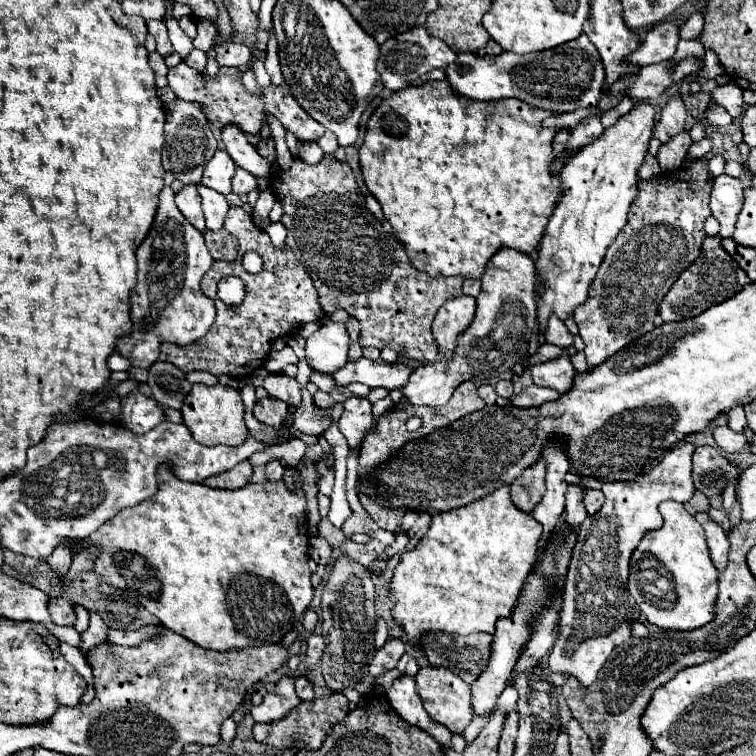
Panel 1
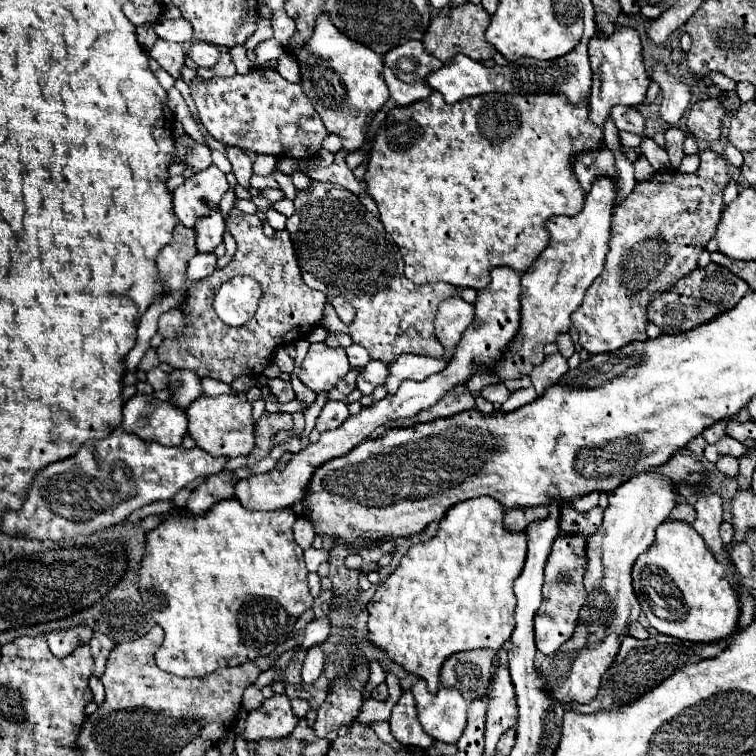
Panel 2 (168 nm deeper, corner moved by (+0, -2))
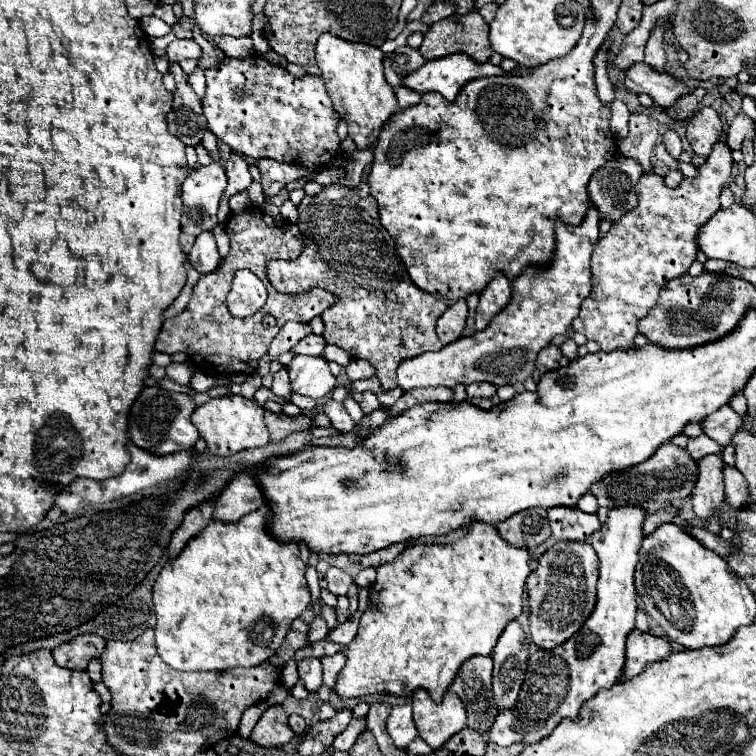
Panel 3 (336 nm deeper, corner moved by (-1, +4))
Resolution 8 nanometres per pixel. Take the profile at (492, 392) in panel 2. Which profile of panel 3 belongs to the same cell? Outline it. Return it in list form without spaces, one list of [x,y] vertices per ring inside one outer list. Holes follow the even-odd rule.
[[[476,382],[466,386],[466,396],[468,398],[492,398],[496,394],[496,386],[488,382]]]

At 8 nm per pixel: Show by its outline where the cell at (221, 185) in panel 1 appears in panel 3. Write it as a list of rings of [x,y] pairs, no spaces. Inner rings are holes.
[[[218,162],[200,166],[182,184],[182,232],[198,236],[212,230],[218,220],[218,202],[226,188],[226,174]]]

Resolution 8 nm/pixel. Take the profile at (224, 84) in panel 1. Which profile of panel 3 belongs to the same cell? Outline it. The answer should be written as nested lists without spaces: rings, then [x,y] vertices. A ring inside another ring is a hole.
[[[248,56],[248,58],[224,58],[218,66],[204,72],[206,74],[206,96],[202,100],[204,116],[210,130],[218,140],[228,144],[234,152],[250,156],[254,160],[270,158],[294,166],[304,166],[308,170],[320,172],[326,166],[334,164],[340,156],[340,138],[336,134],[336,124],[340,120],[338,112],[332,108],[332,100],[326,92],[324,78],[306,74],[304,78],[292,76],[286,68],[270,64],[266,58]]]

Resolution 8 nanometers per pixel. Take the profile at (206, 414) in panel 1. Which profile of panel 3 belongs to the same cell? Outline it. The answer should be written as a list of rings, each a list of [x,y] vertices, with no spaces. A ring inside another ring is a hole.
[[[222,396],[198,406],[192,414],[192,424],[198,428],[200,436],[208,444],[208,452],[216,456],[230,456],[246,448],[264,446],[270,442],[268,428],[264,424],[264,408],[256,400],[246,400],[242,396]]]

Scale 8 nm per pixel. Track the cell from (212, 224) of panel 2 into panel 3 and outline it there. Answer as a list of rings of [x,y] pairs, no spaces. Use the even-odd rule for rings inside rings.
[[[212,232],[198,234],[196,244],[192,246],[188,258],[190,258],[192,268],[196,268],[200,274],[210,274],[220,266],[222,258],[220,258],[220,254],[216,250],[216,242],[214,242]]]

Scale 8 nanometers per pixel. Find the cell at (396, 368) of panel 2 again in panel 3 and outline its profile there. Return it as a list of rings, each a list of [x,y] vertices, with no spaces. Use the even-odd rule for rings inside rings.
[[[590,206],[580,226],[556,222],[556,252],[548,266],[530,266],[512,280],[512,300],[496,314],[484,332],[462,336],[438,352],[426,352],[412,360],[404,360],[398,370],[398,384],[404,390],[422,386],[446,386],[470,382],[490,382],[494,386],[524,382],[532,376],[538,352],[552,342],[556,334],[564,334],[578,316],[582,300],[590,294],[590,256],[598,242],[598,212]]]

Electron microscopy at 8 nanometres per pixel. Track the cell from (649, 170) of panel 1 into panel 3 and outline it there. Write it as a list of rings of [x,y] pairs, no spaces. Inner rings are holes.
[[[612,100],[610,104],[610,130],[618,140],[628,135],[630,112],[622,100]]]

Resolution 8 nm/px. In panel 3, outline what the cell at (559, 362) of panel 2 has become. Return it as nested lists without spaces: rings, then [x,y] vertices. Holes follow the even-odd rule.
[[[548,344],[546,348],[542,348],[542,350],[540,350],[540,354],[538,354],[538,360],[536,360],[534,380],[536,380],[536,382],[540,382],[540,376],[542,376],[544,372],[554,370],[554,368],[558,366],[560,358],[562,358],[562,352],[560,352],[560,348],[558,348],[558,346]]]

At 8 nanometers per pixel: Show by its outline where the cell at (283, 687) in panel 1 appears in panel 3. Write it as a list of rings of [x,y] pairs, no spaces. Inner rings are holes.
[[[270,706],[258,724],[252,730],[252,740],[264,748],[280,748],[294,738],[294,732],[288,728],[288,716],[282,706]]]

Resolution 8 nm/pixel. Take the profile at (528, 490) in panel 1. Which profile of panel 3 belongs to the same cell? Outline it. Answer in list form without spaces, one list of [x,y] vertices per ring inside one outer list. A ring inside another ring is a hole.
[[[528,508],[518,512],[516,516],[496,524],[496,530],[508,544],[526,550],[544,544],[552,536],[544,508]]]

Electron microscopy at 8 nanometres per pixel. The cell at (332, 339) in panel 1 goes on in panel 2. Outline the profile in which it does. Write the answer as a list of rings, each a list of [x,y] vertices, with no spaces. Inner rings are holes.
[[[325,342],[311,344],[301,372],[297,374],[311,390],[333,390],[335,384],[349,372],[349,360],[345,348],[331,348]]]

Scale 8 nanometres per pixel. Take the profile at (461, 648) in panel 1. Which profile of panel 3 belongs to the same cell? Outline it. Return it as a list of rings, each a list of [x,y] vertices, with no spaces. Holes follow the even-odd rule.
[[[474,656],[464,664],[460,676],[452,682],[450,690],[464,702],[468,714],[468,728],[480,732],[482,736],[494,724],[498,714],[496,700],[492,694],[492,658]]]

